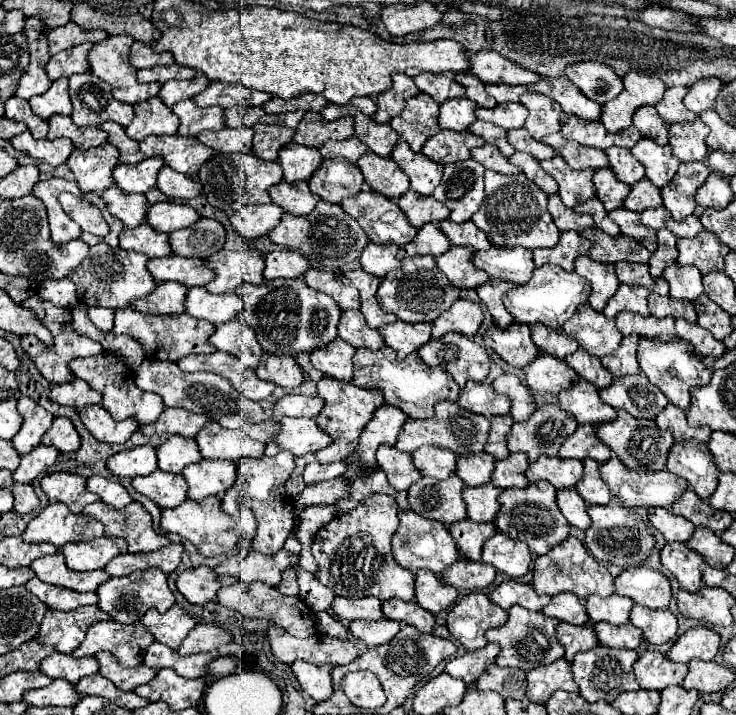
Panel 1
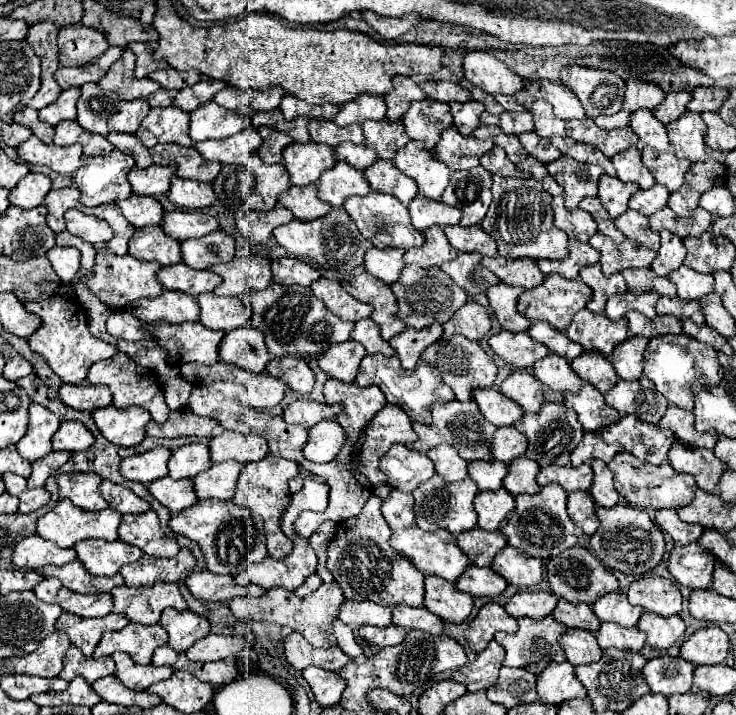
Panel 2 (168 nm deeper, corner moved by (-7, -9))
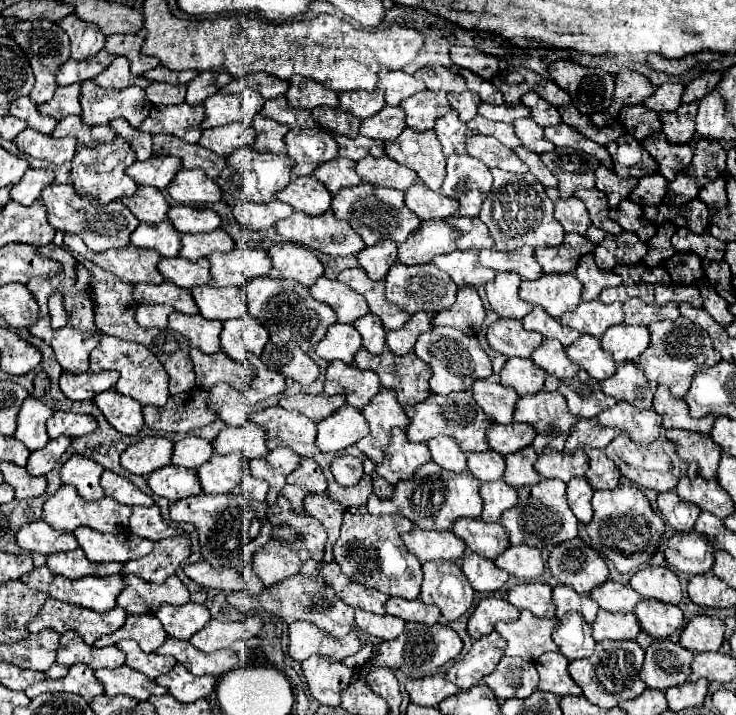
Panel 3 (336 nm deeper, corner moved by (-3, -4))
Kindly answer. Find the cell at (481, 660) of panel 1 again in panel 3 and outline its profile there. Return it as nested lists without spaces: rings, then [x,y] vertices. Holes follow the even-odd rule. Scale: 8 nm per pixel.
[[[489,633],[473,643],[471,651],[445,673],[445,679],[461,689],[477,685],[485,675],[489,675],[503,657],[505,639],[499,633]]]

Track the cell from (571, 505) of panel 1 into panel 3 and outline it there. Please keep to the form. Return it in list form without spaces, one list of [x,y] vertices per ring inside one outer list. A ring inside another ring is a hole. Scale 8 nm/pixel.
[[[585,477],[571,479],[567,483],[567,501],[569,501],[569,507],[571,507],[571,511],[579,523],[587,525],[593,517],[591,497],[593,497],[593,489]]]

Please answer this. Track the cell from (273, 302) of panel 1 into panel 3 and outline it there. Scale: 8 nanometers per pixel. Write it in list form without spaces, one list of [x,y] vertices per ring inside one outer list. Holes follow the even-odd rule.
[[[259,277],[245,285],[247,291],[247,307],[249,315],[259,319],[271,337],[271,343],[289,343],[295,341],[301,347],[315,347],[327,329],[337,323],[337,315],[327,303],[321,303],[311,297],[309,289],[301,283],[287,281],[287,279],[271,279],[271,277]]]

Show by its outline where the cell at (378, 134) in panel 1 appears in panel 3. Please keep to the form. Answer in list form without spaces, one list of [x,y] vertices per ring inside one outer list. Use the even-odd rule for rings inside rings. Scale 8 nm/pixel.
[[[383,107],[377,115],[363,119],[361,123],[361,135],[363,137],[371,137],[371,139],[379,139],[379,141],[393,141],[401,135],[401,131],[405,129],[405,113],[401,107]]]

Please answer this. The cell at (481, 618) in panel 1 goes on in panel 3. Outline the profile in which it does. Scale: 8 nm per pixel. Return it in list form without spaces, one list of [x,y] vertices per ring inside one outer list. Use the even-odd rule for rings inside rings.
[[[487,597],[483,599],[469,617],[467,631],[473,639],[489,635],[497,621],[515,621],[519,617],[519,609],[507,603],[505,599]]]

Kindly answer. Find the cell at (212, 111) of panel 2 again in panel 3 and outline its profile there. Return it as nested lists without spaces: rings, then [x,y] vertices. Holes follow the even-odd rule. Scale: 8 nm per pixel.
[[[243,89],[241,93],[233,95],[211,95],[205,99],[205,119],[201,123],[201,129],[209,127],[219,127],[227,123],[241,121],[247,127],[251,127],[253,117],[261,111],[265,99],[253,91],[253,89]]]

